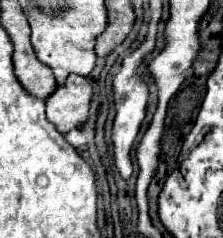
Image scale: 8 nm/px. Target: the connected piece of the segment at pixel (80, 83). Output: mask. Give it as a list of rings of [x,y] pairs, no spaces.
[[[71,74],[65,86],[59,86],[47,100],[47,118],[61,132],[81,128],[89,118],[93,86],[89,78]]]

